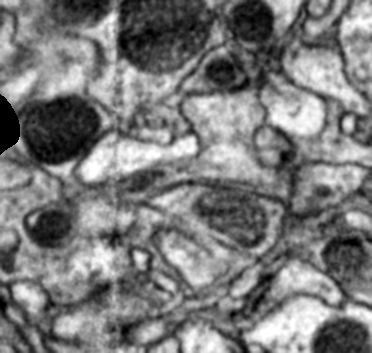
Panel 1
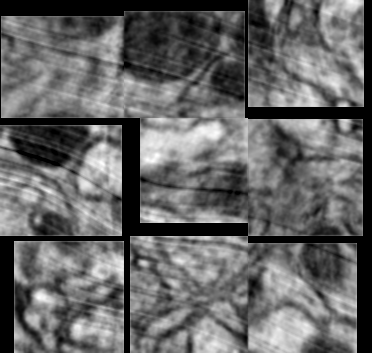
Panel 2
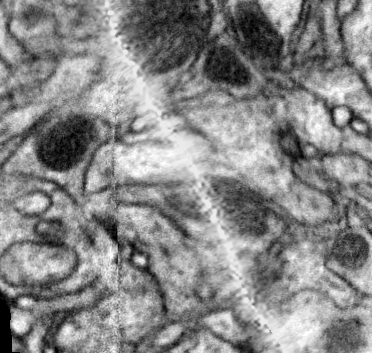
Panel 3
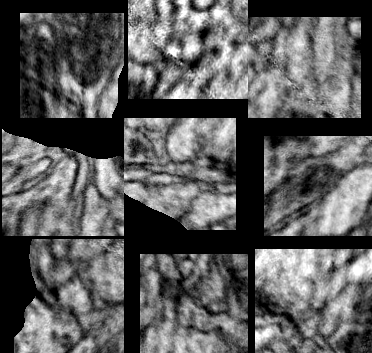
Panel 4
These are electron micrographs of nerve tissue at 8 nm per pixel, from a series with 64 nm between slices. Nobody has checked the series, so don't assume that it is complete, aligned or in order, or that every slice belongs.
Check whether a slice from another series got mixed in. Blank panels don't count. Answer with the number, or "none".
none

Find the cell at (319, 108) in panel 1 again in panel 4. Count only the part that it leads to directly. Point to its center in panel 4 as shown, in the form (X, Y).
(211, 207)

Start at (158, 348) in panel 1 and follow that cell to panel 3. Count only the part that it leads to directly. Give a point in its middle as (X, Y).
(178, 352)

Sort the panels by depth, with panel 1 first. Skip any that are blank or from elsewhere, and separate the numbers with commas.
1, 2, 3, 4

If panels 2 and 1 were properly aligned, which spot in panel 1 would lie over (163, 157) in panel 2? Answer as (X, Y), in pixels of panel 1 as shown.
(149, 165)

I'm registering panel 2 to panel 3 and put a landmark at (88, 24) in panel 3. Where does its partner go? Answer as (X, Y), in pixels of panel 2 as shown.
(78, 22)

